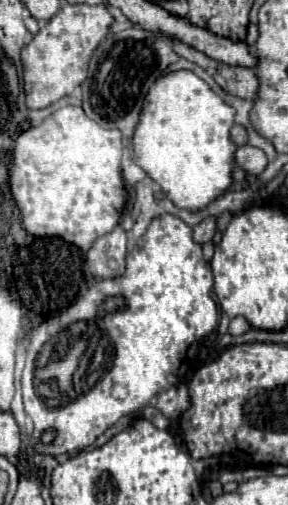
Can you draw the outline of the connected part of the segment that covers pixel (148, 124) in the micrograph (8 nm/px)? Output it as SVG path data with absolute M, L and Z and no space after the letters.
M165 72L143 100L141 118L133 134L135 162L177 208L199 212L233 184L237 150L229 136L233 124L235 108L217 96L195 72Z

